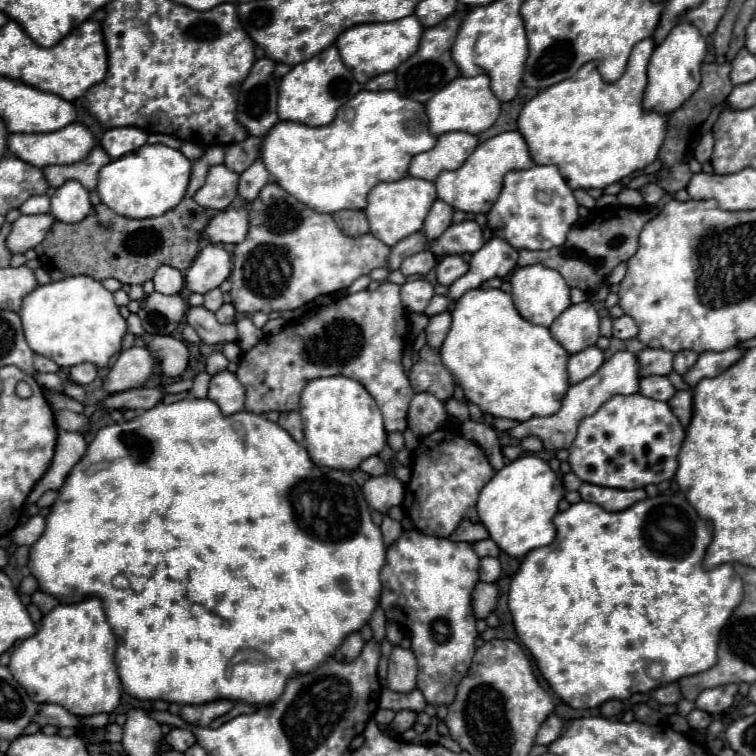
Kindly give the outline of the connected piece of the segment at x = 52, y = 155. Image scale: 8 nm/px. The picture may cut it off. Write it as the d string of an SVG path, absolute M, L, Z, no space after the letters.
M69 124L47 134L9 134L9 150L37 168L75 164L83 160L93 146L93 134L81 124Z

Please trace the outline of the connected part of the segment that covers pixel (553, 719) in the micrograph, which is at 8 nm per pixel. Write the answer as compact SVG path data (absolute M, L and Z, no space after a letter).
M551 714L551 716L543 722L543 726L539 728L539 732L537 732L537 736L535 736L535 744L549 746L549 744L559 736L561 728L563 728L561 718L559 718L557 714Z

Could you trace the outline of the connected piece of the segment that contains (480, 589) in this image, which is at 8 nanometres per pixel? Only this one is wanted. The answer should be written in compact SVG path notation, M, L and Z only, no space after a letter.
M477 582L473 590L473 614L475 618L487 618L497 604L497 586L487 582Z

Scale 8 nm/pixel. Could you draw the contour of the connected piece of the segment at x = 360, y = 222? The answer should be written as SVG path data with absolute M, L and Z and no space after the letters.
M339 210L333 214L337 226L341 228L343 234L349 234L351 238L359 238L369 232L367 218L361 210Z

